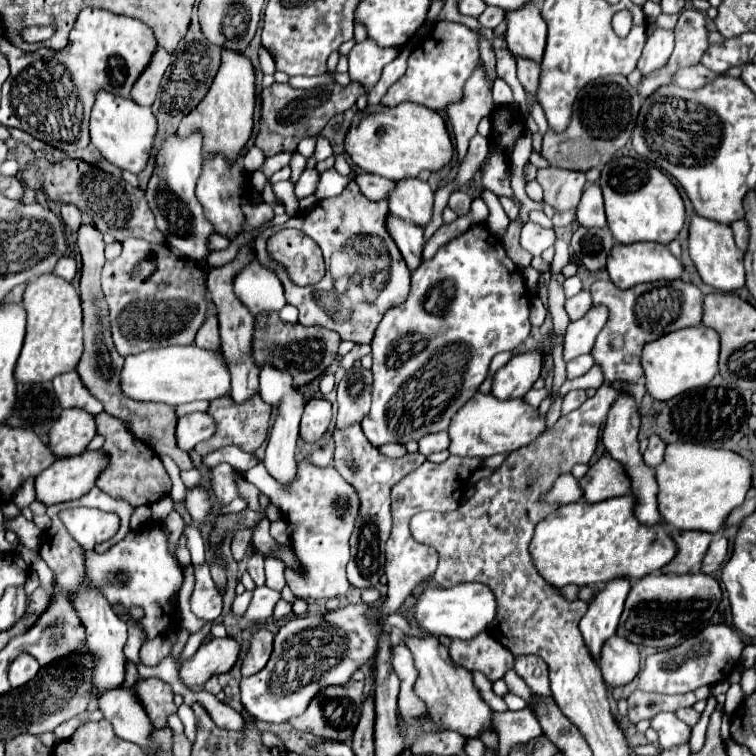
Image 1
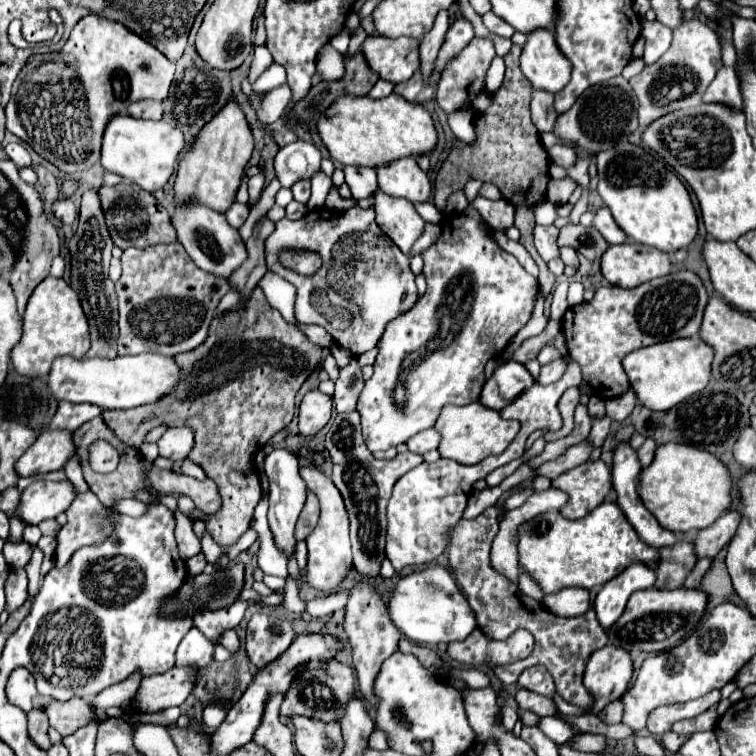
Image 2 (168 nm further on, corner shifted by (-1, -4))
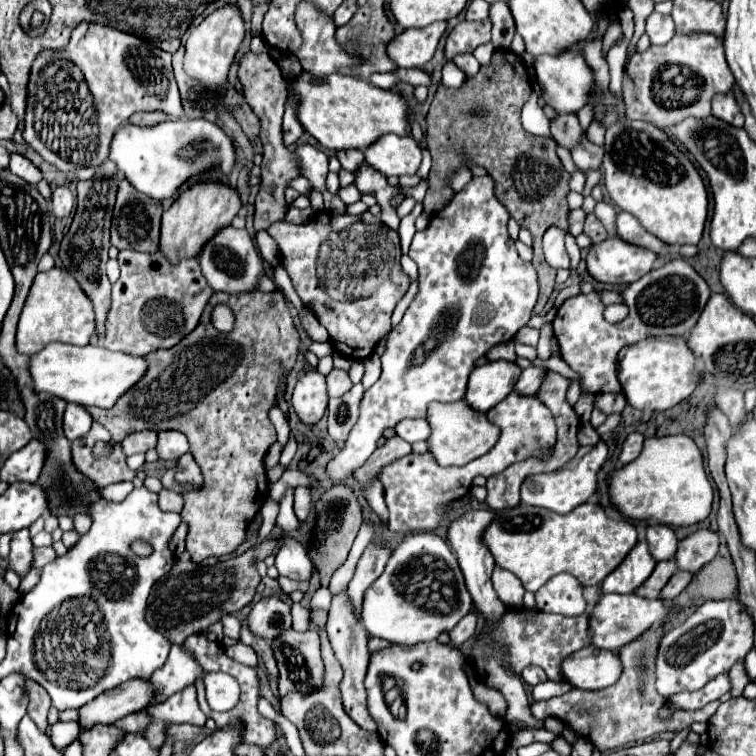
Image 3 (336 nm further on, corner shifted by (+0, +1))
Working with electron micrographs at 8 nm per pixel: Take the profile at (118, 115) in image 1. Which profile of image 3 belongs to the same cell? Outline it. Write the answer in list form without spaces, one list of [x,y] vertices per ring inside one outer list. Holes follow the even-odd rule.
[[[179,117],[151,127],[123,123],[113,135],[109,159],[139,193],[161,201],[175,197],[183,181],[213,165],[221,165],[223,175],[229,175],[233,167],[233,143],[223,129],[203,119]]]

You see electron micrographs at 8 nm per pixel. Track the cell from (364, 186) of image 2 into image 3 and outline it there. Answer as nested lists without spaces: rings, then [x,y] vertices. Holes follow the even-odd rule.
[[[351,149],[351,151],[347,151],[347,153],[345,153],[345,151],[339,151],[339,153],[335,153],[335,155],[337,155],[341,167],[347,169],[347,171],[351,171],[351,173],[355,173],[355,171],[363,165],[363,161],[365,161],[363,153],[361,153],[361,151],[355,151],[355,149]]]

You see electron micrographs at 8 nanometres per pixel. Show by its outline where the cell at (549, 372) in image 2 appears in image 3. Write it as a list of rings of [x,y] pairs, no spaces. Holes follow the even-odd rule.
[[[527,367],[527,369],[523,369],[519,381],[515,383],[515,391],[519,391],[519,393],[539,391],[539,387],[541,387],[543,379],[547,377],[547,373],[549,373],[549,369],[545,369],[545,367]]]

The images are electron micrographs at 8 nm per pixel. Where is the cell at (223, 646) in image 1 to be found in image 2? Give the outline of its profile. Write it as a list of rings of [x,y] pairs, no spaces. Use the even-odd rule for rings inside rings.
[[[176,666],[164,674],[142,678],[130,706],[138,712],[160,712],[170,706],[180,706],[192,692],[196,678],[196,670]]]

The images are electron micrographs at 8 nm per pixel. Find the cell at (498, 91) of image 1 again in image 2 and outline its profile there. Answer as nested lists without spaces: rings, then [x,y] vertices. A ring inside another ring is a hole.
[[[496,56],[492,60],[492,68],[488,68],[488,74],[486,74],[486,92],[492,94],[494,90],[498,90],[502,84],[502,78],[504,78],[504,60]]]

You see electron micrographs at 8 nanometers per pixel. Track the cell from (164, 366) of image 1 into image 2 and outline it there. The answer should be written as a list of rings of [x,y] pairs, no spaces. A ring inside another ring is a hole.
[[[136,354],[136,356],[118,356],[118,358],[88,358],[76,360],[60,356],[52,362],[48,374],[48,386],[56,400],[68,402],[88,402],[106,410],[114,408],[136,408],[142,404],[156,402],[164,394],[174,390],[174,384],[180,380],[180,368],[172,358],[160,354]]]

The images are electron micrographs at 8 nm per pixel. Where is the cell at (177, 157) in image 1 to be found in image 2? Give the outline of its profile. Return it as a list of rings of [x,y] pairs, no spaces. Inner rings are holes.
[[[188,204],[188,206],[176,206],[174,216],[172,216],[172,224],[178,232],[178,240],[180,244],[186,248],[188,256],[194,260],[194,264],[198,268],[202,268],[208,274],[216,274],[218,278],[228,280],[232,276],[232,272],[244,264],[246,260],[246,246],[238,234],[238,230],[234,230],[224,214],[218,214],[206,206],[200,204]]]

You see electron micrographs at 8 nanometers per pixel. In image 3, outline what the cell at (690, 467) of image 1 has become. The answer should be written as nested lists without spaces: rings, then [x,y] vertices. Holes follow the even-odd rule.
[[[687,435],[651,437],[643,453],[609,477],[609,495],[617,509],[631,519],[653,519],[669,527],[689,527],[701,523],[711,513],[713,487],[705,473],[699,447]]]

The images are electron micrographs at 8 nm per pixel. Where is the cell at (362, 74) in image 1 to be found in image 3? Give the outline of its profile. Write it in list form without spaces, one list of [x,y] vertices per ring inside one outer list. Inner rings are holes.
[[[447,23],[427,25],[423,29],[405,29],[389,41],[387,55],[397,67],[423,67],[433,57],[445,29]]]

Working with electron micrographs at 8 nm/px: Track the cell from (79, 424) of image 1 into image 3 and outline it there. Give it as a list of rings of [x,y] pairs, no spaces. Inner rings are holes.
[[[39,439],[29,441],[23,449],[19,449],[19,453],[13,453],[7,459],[7,465],[3,465],[1,469],[1,481],[35,483],[45,465],[45,457],[47,457],[47,447]]]

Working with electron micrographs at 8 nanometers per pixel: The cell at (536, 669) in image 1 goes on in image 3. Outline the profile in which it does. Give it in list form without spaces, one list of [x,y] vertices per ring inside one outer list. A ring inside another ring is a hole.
[[[537,665],[525,667],[525,669],[523,669],[523,673],[521,673],[521,677],[523,677],[523,681],[525,681],[527,685],[537,685],[537,683],[547,681],[547,675],[545,675],[545,673],[543,673],[543,669],[539,669]]]

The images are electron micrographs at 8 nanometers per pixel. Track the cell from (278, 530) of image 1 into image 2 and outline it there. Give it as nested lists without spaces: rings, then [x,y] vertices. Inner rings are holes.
[[[310,490],[306,492],[306,504],[300,512],[300,518],[296,522],[296,540],[306,540],[308,534],[314,530],[316,522],[318,522],[318,514],[320,514],[320,508],[318,508],[318,498],[314,494],[310,494]]]

